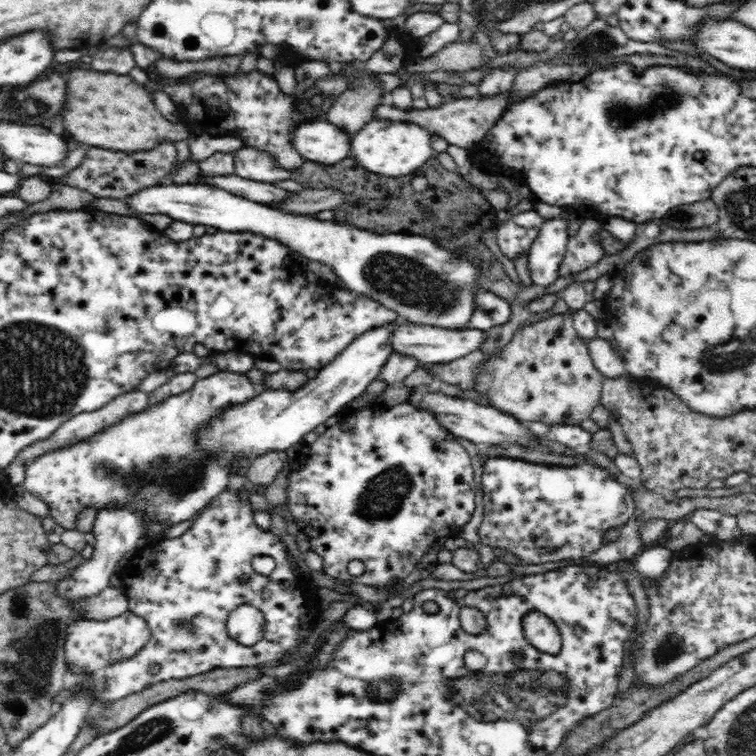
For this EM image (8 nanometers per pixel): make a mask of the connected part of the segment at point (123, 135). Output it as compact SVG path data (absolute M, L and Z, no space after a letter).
M72 70L68 74L68 96L66 96L66 106L64 106L64 120L68 120L66 126L72 134L76 134L78 142L102 149L121 152L141 152L154 151L161 143L174 143L186 141L192 134L186 123L168 121L155 106L153 96L144 88L137 84L130 76L118 76L118 74L100 74L94 70Z

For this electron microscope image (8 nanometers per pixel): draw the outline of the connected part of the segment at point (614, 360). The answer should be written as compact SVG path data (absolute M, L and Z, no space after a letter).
M596 337L586 340L590 357L594 367L602 373L605 378L620 378L628 374L625 361L618 356L618 352L612 348L610 342L604 338Z

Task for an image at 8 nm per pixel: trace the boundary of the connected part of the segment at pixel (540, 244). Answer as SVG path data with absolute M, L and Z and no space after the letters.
M567 218L546 219L527 254L527 267L532 284L550 286L558 278L570 236Z

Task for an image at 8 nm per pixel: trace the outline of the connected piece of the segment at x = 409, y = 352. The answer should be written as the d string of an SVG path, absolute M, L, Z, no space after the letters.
M401 321L398 329L392 334L392 349L395 354L403 354L403 356L412 356L418 359L420 366L424 367L450 362L466 357L472 352L481 351L480 346L486 342L486 338L488 338L488 334L485 330L468 328L451 330Z

